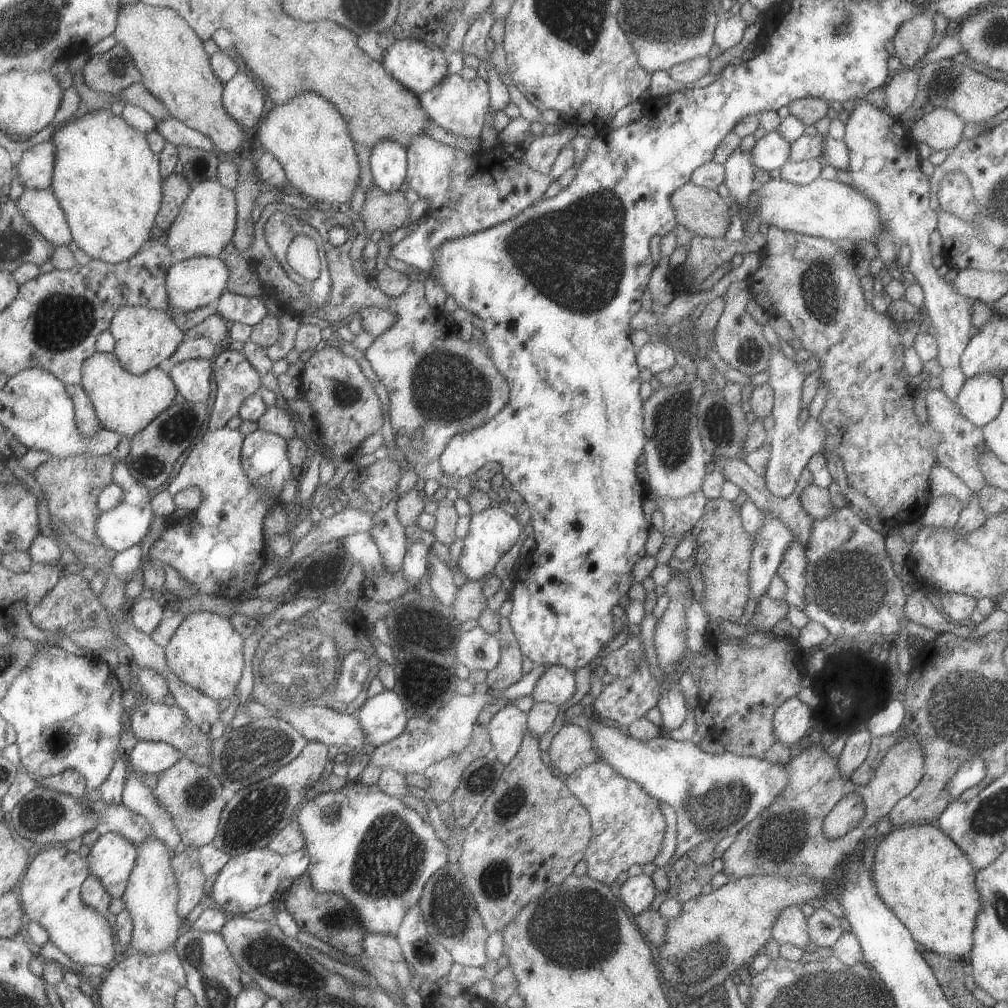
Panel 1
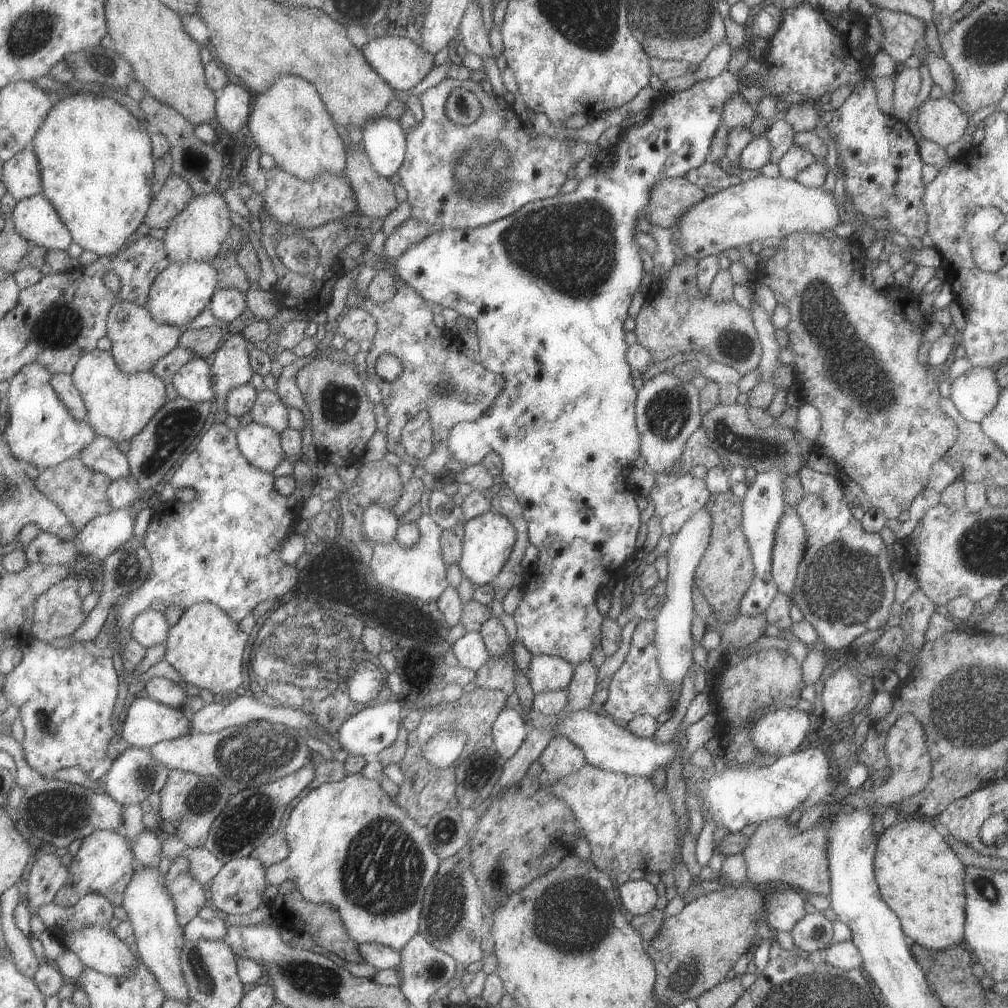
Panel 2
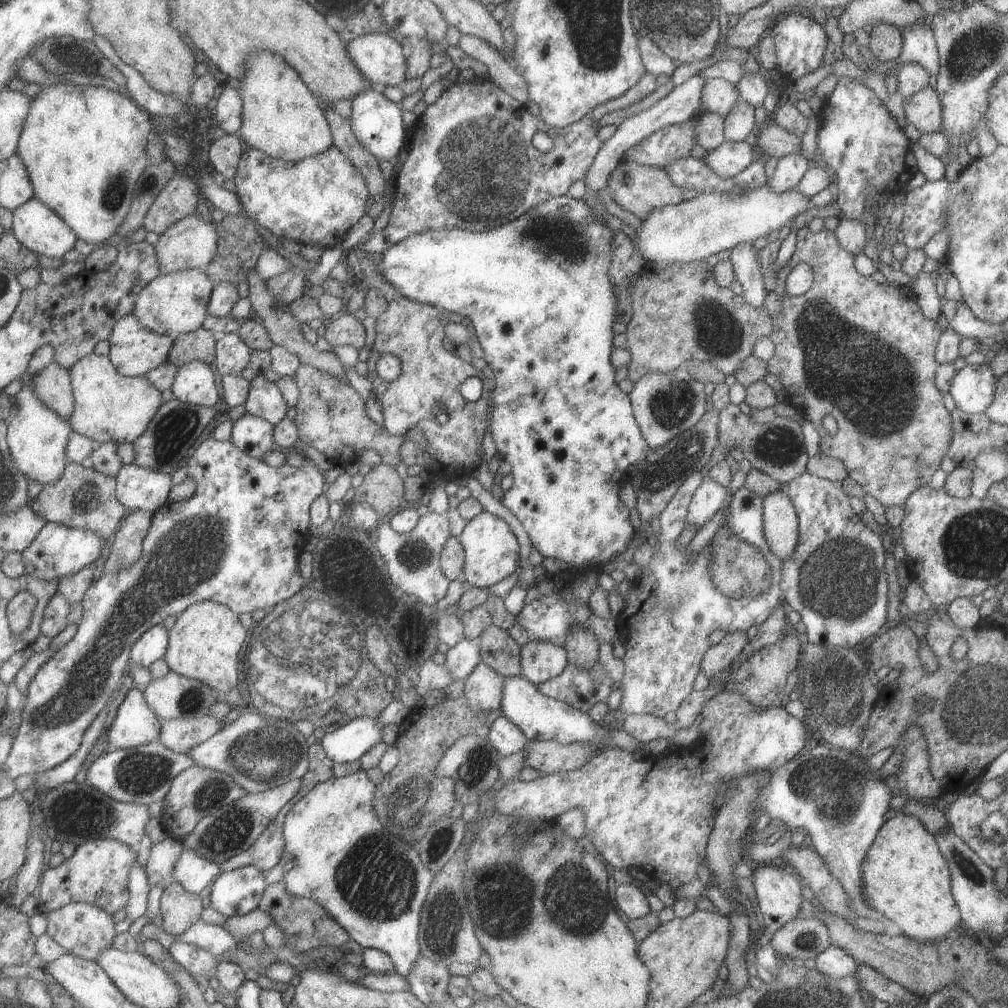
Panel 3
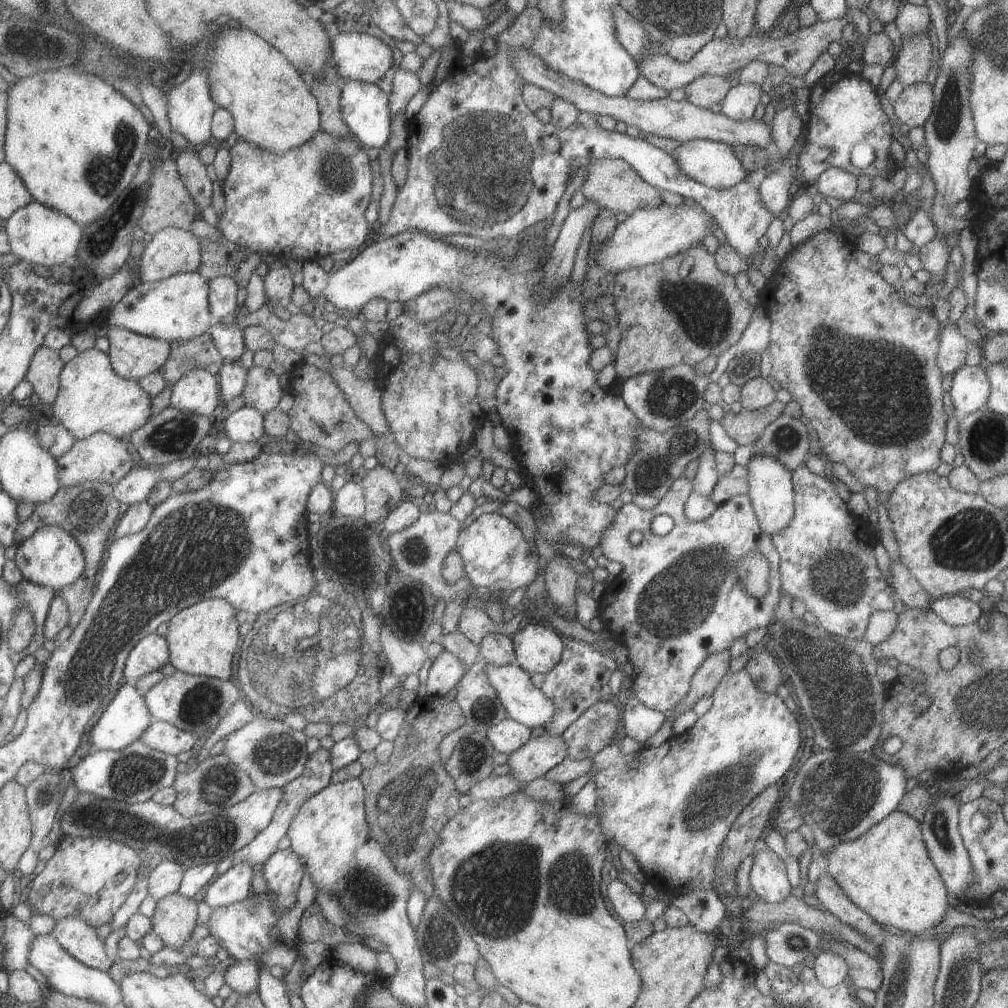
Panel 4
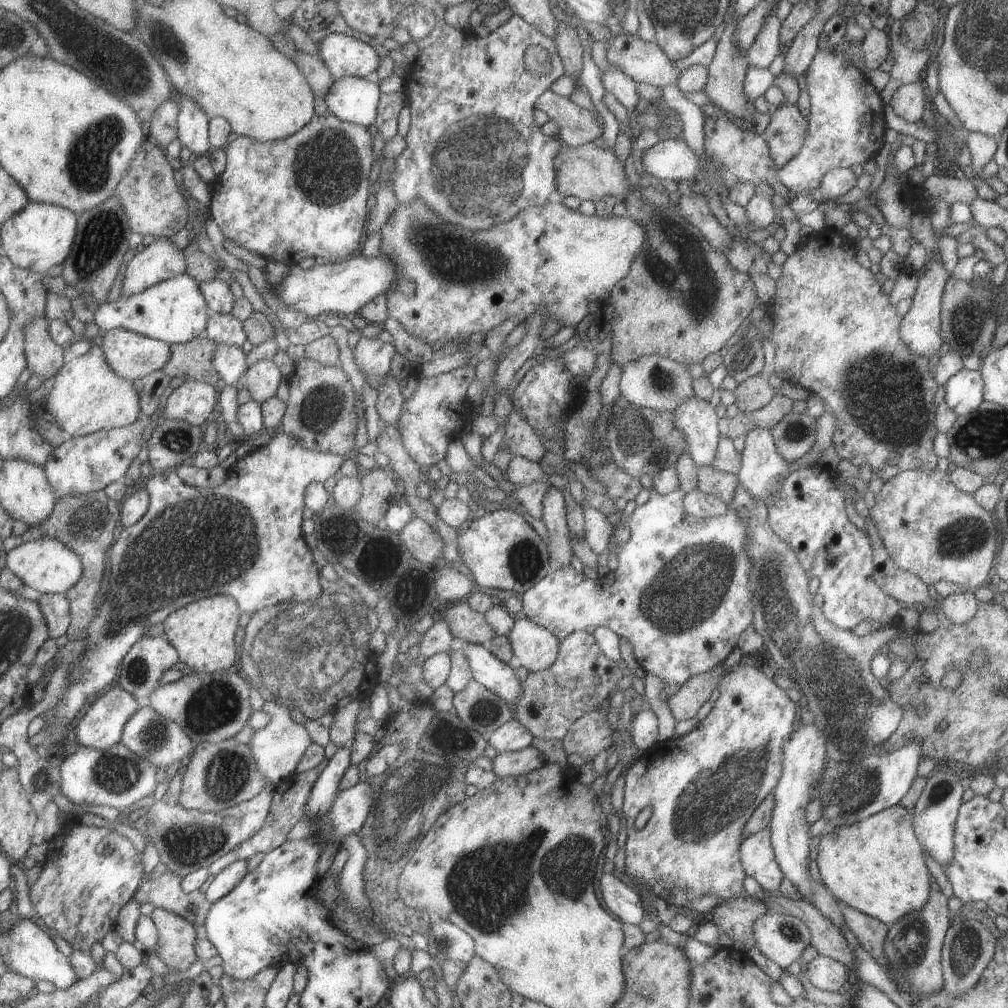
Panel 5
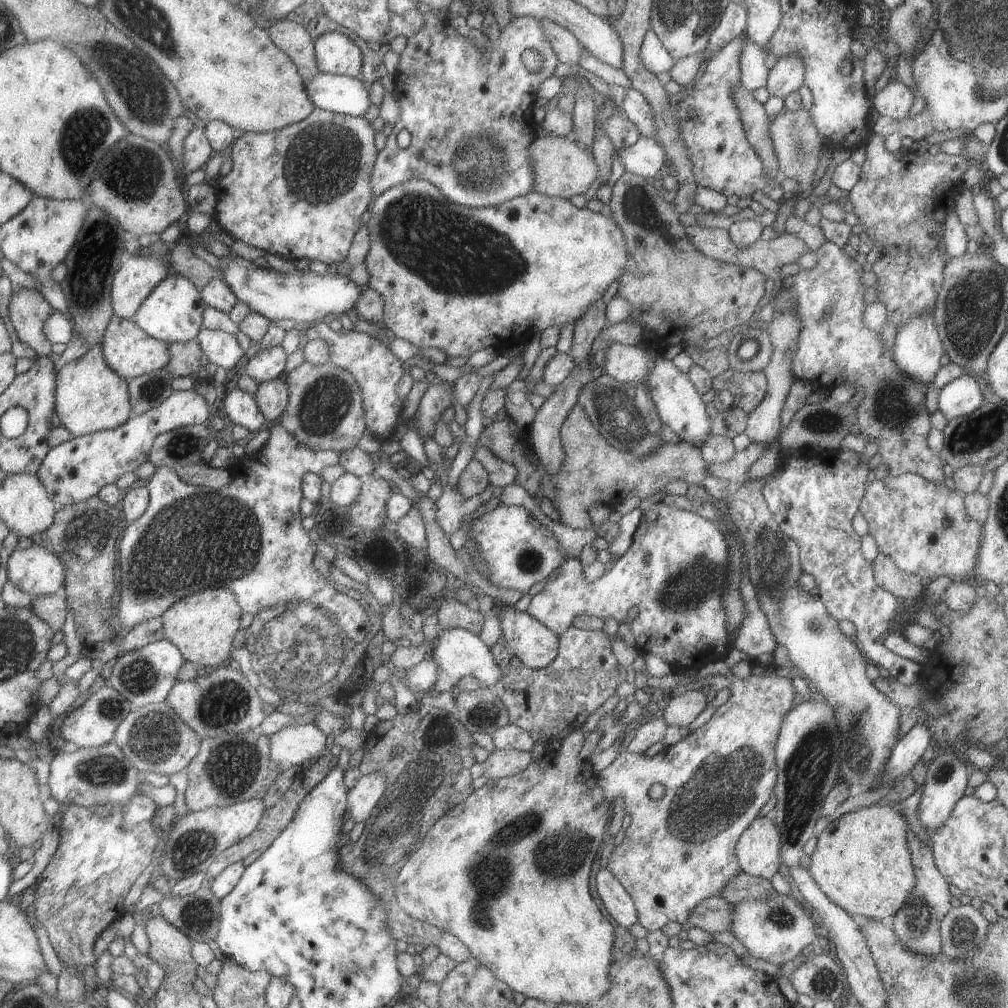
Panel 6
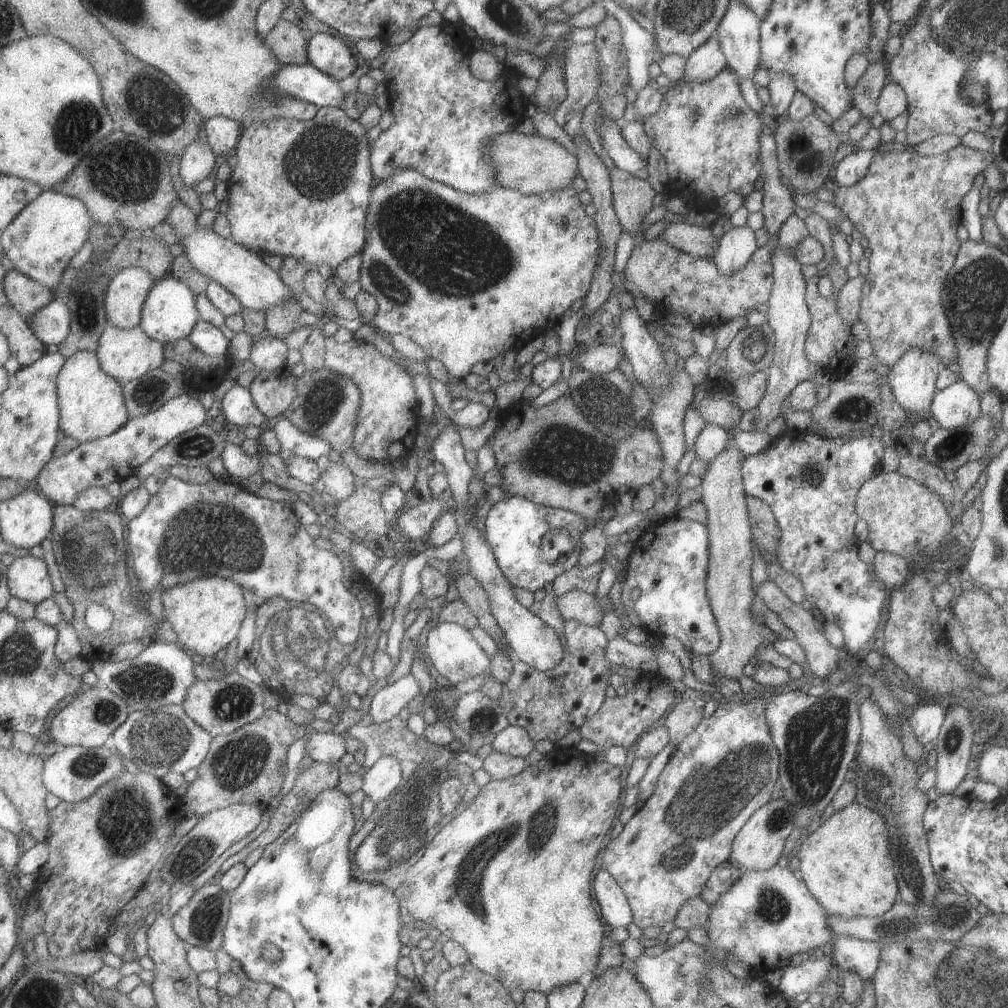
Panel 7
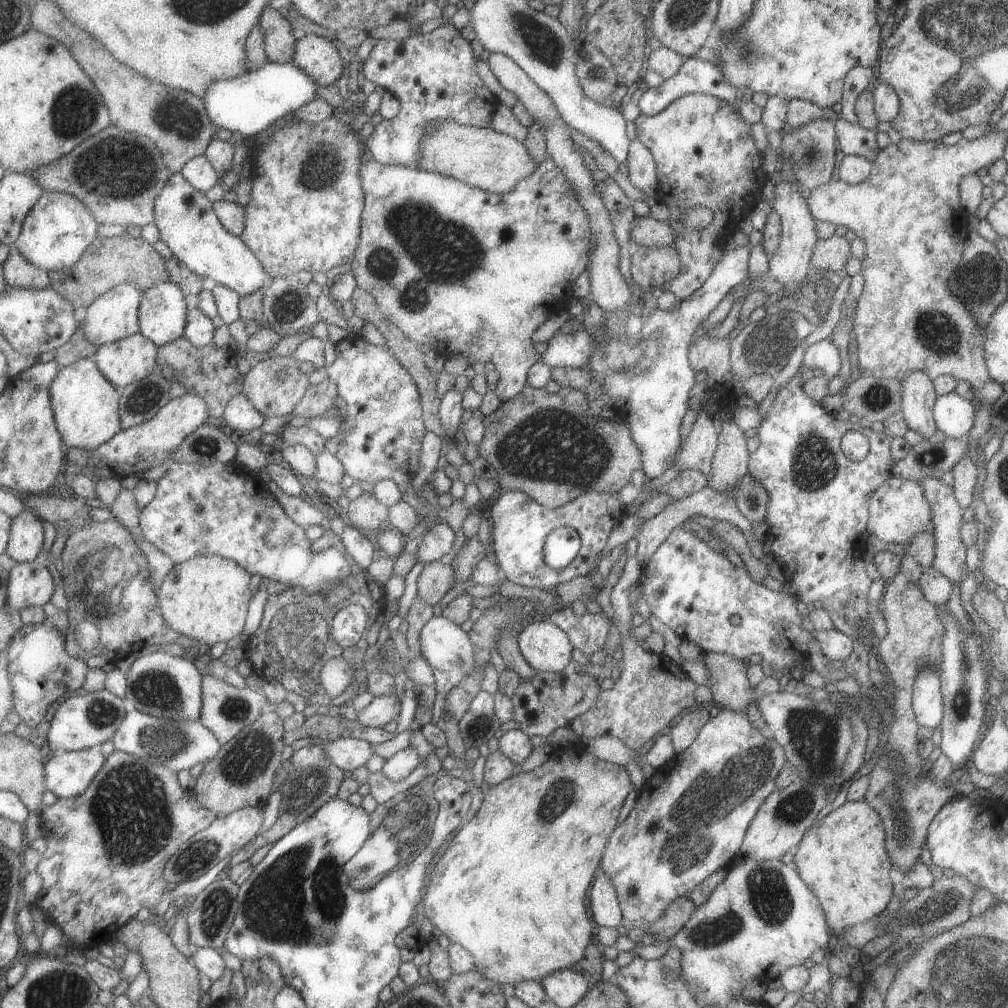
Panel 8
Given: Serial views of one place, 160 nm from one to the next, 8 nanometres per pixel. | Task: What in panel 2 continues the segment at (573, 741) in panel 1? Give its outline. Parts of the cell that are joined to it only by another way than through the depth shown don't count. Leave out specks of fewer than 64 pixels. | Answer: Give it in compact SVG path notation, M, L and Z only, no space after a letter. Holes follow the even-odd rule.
M553 736L541 751L538 761L553 780L579 770L585 763L582 750L565 737Z

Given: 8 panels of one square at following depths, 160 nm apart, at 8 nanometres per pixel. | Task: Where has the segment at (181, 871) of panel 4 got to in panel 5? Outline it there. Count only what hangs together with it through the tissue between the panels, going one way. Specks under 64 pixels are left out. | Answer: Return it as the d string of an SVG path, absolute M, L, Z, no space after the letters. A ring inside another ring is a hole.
M169 870L156 879L147 878L136 892L135 900L141 904L151 902L155 908L173 911L196 927L205 925L214 903L207 898L206 893L187 893L182 887L182 880L182 877Z

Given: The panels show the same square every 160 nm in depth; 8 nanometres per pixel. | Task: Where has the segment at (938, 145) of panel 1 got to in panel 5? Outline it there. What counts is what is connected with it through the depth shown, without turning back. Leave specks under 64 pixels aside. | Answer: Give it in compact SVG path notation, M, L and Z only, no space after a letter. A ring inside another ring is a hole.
M919 82L901 85L890 95L888 105L905 122L917 123L919 119L923 119L925 108L923 88Z

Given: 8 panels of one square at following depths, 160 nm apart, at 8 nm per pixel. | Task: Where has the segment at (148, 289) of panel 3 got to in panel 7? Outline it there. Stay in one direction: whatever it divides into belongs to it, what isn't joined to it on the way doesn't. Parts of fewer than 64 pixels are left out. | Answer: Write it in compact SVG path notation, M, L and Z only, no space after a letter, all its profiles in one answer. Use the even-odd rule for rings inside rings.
M172 276L157 281L145 302L141 328L147 332L148 336L165 345L189 338L202 319L199 308L197 308L197 298L195 292L179 278Z

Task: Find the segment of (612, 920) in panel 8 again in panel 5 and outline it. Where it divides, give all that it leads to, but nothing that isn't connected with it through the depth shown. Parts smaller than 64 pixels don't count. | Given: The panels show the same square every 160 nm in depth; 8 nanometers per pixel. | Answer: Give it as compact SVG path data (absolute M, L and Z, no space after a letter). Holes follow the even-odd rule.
M604 873L599 879L599 892L607 910L617 916L621 923L638 925L644 917L641 896L629 885L611 873Z

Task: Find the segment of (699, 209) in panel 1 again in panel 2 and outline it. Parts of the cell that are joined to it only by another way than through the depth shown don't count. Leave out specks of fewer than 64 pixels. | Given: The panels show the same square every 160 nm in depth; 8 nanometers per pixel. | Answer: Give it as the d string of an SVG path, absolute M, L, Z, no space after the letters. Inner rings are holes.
M685 177L661 179L649 191L646 218L653 226L673 227L676 220L706 195Z

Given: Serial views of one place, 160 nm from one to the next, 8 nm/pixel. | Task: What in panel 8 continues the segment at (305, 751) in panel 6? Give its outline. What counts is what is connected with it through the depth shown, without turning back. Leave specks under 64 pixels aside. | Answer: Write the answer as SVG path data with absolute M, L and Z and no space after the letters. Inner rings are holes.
M345 736L334 741L323 742L324 749L329 758L342 769L357 770L365 766L373 758L373 746L368 740L358 739L353 736Z

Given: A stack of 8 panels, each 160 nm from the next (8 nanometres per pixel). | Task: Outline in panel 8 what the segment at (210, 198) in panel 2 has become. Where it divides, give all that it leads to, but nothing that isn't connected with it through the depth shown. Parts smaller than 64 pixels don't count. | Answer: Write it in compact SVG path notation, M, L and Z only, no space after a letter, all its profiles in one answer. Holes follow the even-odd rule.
M123 283L102 294L81 314L83 332L96 347L114 343L140 332L140 306L144 296L136 284Z

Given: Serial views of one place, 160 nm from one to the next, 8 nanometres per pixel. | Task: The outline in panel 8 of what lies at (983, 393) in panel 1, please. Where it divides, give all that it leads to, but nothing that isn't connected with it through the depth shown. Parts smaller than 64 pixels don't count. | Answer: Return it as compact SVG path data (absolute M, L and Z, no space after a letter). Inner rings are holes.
M954 392L936 397L932 408L939 435L954 439L967 438L975 413L972 402Z

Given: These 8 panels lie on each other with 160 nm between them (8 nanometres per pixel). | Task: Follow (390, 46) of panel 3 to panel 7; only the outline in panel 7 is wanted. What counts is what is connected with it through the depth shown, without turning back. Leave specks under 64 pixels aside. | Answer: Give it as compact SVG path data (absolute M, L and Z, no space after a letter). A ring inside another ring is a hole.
M315 33L308 39L309 63L321 72L343 80L357 72L357 60L345 39L330 33Z

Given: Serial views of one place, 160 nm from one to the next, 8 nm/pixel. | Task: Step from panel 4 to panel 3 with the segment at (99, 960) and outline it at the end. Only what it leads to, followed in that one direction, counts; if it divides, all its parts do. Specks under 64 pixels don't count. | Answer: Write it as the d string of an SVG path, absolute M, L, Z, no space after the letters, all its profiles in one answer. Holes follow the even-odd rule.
M71 903L56 911L49 911L47 917L47 934L67 952L97 961L104 950L114 946L117 938L113 916L98 906L89 903Z

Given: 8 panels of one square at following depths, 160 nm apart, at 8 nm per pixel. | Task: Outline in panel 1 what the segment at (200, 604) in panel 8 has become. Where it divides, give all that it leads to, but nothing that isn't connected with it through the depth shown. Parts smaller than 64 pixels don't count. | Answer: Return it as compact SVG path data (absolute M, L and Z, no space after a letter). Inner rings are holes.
M195 611L187 614L166 647L169 666L181 680L214 699L231 698L245 670L245 637L237 632L229 617L215 612Z

